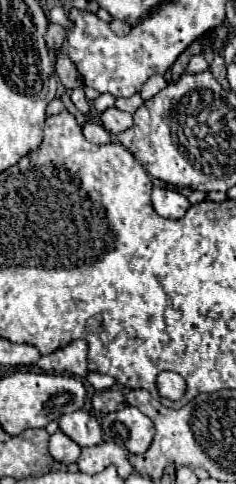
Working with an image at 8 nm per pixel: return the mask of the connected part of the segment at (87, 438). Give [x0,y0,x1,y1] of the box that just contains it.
[60,411,102,447]

